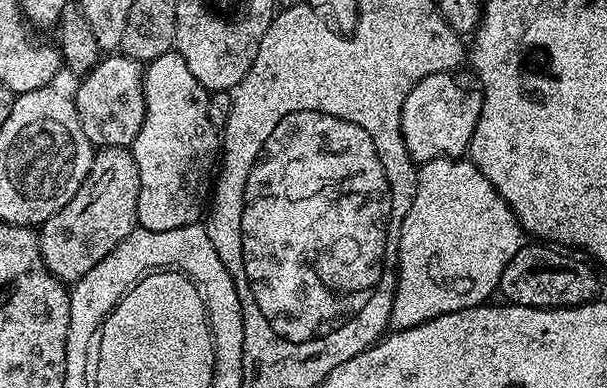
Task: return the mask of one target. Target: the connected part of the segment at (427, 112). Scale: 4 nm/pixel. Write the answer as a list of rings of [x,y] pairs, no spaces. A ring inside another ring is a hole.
[[[431,73],[416,81],[412,93],[404,97],[400,129],[414,164],[421,165],[433,159],[461,159],[469,152],[482,108],[482,88],[469,74],[462,74]]]

